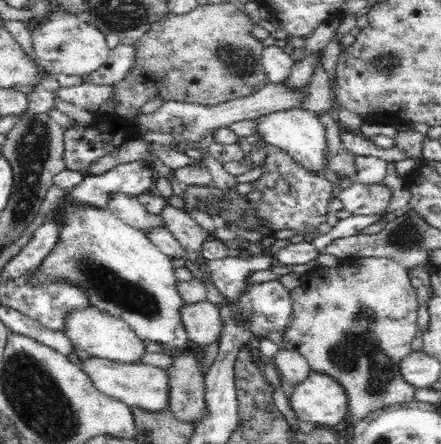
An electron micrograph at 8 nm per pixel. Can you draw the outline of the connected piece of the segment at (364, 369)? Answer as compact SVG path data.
M381 257L351 258L339 262L337 267L315 266L309 272L300 276L300 285L290 292L292 302L292 317L286 331L283 331L283 346L285 349L299 351L306 359L312 372L325 374L335 379L347 393L349 410L347 413L347 426L355 426L356 422L363 420L370 412L379 410L391 405L401 405L413 401L416 388L405 381L400 372L400 362L409 354L411 342L419 333L417 328L417 310L419 310L419 298L415 293L415 288L411 285L410 271L401 266L395 259Z

